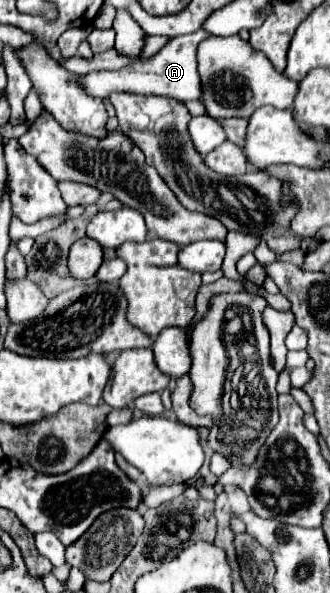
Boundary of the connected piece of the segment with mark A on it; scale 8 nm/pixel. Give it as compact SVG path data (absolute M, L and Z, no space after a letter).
M196 30L192 34L174 36L166 42L164 48L160 48L150 58L138 58L132 60L128 66L120 70L100 70L100 72L88 72L78 78L78 84L96 98L108 98L112 92L132 92L132 94L156 94L156 96L170 96L176 100L200 100L200 76L196 72L196 46L208 38L206 32Z

